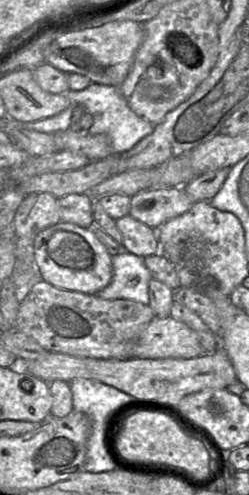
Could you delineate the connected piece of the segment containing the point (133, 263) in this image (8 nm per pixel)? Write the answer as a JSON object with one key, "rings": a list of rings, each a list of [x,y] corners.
{"rings":[[[124,251],[112,256],[111,282],[96,295],[105,300],[129,299],[149,305],[152,275],[142,257]]]}

